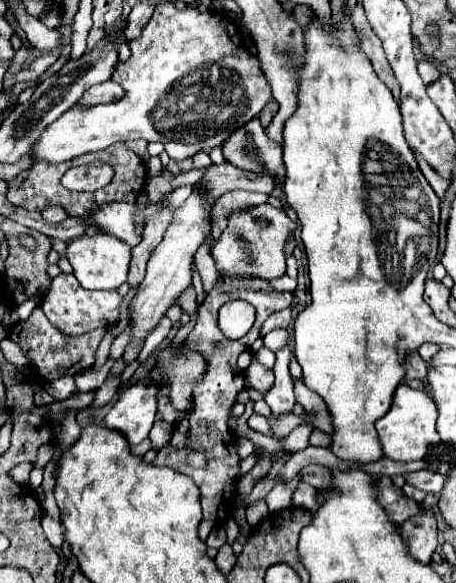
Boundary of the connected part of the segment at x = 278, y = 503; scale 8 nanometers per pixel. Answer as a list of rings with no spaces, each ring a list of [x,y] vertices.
[[[300,474],[294,480],[286,482],[286,484],[276,484],[270,490],[270,494],[264,498],[266,504],[268,504],[268,510],[274,512],[274,510],[282,510],[282,508],[292,506],[292,494],[294,494],[298,484],[300,484]]]

